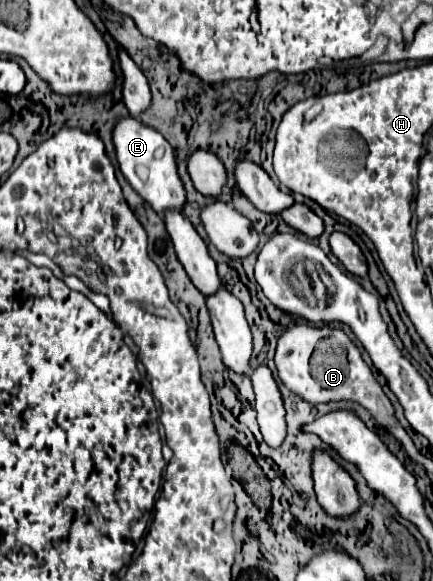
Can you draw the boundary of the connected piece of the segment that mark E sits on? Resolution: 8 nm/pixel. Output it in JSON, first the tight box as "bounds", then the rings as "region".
{"bounds":[112,115,186,213],"region":[[[128,115],[128,117],[118,117],[114,131],[112,131],[112,141],[116,147],[116,159],[122,175],[128,179],[132,189],[152,205],[156,213],[162,213],[166,209],[182,209],[186,201],[186,191],[182,187],[182,181],[176,171],[176,157],[174,149],[170,143],[158,133],[154,127],[142,123],[140,119]]]}

